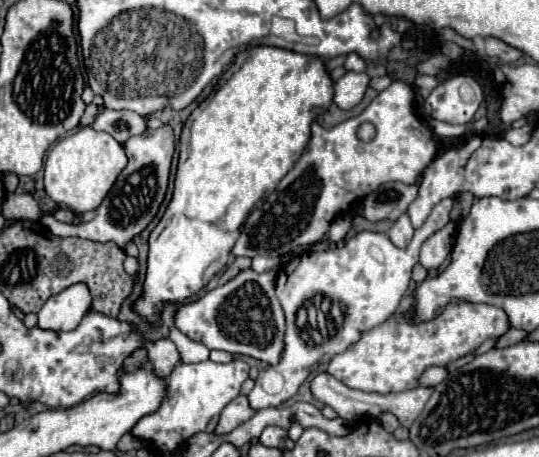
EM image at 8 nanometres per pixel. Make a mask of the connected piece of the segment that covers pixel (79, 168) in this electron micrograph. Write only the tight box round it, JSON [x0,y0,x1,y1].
[45,127,127,213]

